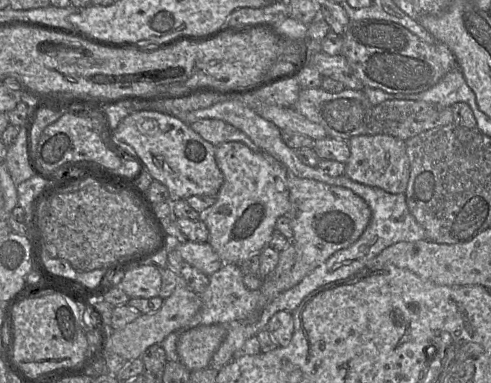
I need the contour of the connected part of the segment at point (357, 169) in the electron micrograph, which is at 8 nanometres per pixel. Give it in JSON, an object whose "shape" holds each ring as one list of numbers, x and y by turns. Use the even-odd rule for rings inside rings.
{"shape":[[359,135,347,142,350,148,350,157,345,164,347,177,392,194,405,193,410,176,410,162,405,141,390,135]]}

